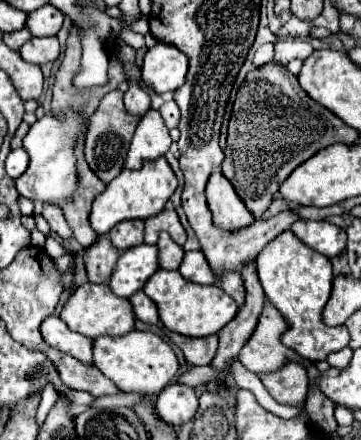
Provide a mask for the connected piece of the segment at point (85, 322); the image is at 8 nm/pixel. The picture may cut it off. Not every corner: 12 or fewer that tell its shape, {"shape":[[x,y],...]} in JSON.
{"shape":[[107,284],[75,288],[59,318],[73,332],[123,336],[135,326],[129,300]]}

